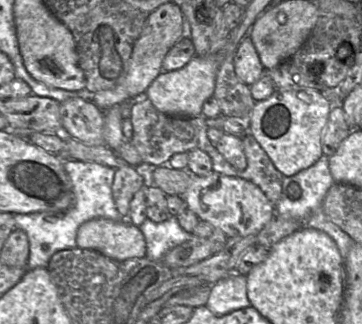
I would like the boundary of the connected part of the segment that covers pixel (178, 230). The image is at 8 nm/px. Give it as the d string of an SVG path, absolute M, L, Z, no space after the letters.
M173 215L160 223L147 218L139 229L146 240L147 258L156 262L161 262L169 250L188 241L192 236L180 226L177 216Z

